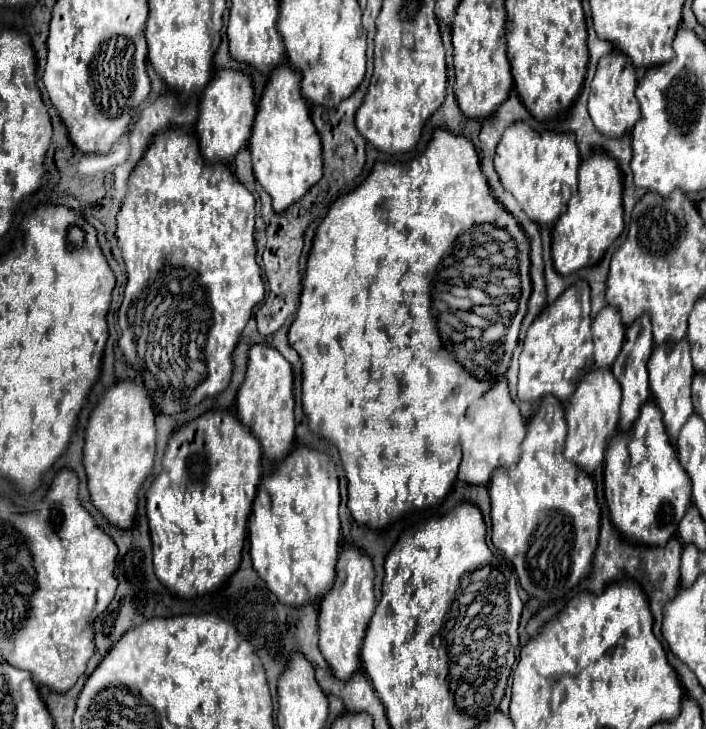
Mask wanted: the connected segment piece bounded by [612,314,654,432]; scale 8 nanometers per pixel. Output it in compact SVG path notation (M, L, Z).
M642 314L640 318L636 318L628 328L626 328L626 342L622 344L622 350L612 366L614 376L618 378L620 386L622 386L622 406L620 406L620 430L626 432L630 430L630 426L634 424L634 418L638 418L638 410L644 402L648 402L650 398L650 388L648 388L648 372L646 372L646 362L650 358L652 352L652 326L650 326L650 318L646 314Z

